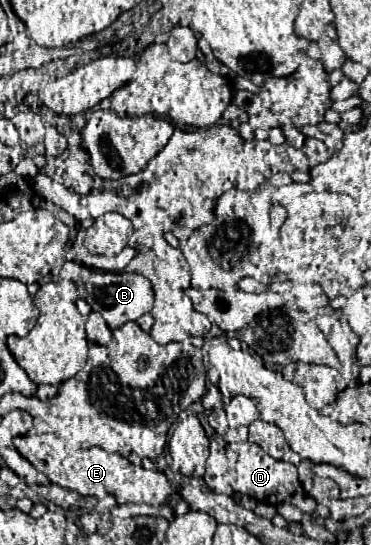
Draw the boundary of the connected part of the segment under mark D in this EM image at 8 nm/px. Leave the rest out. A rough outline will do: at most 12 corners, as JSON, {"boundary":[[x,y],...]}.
{"boundary":[[251,442],[227,444],[229,486],[277,508],[299,492],[297,468]]}

